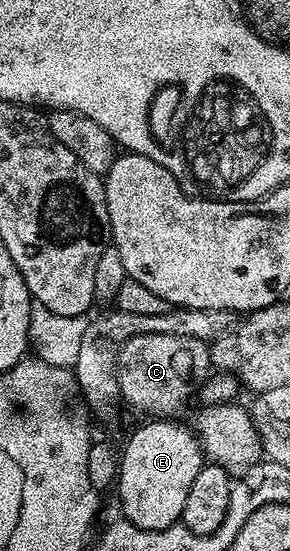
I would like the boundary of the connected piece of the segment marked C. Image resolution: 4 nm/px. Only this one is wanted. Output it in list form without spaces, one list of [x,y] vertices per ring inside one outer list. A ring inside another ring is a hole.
[[[136,335],[122,344],[118,352],[117,376],[121,401],[140,410],[148,410],[154,416],[174,416],[189,398],[193,399],[196,387],[205,382],[211,373],[210,347],[205,341],[192,336]]]

